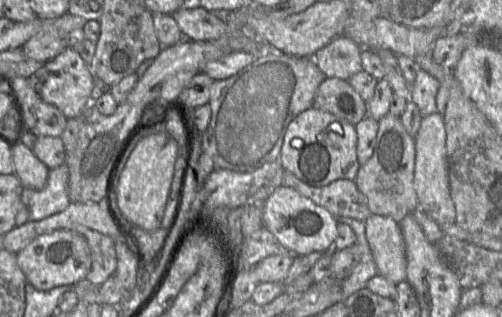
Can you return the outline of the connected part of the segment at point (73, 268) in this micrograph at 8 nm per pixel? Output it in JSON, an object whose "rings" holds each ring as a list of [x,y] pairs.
{"rings":[[[55,230],[36,237],[16,254],[16,260],[27,282],[39,291],[74,286],[85,280],[91,269],[91,254],[86,239],[69,230]]]}

